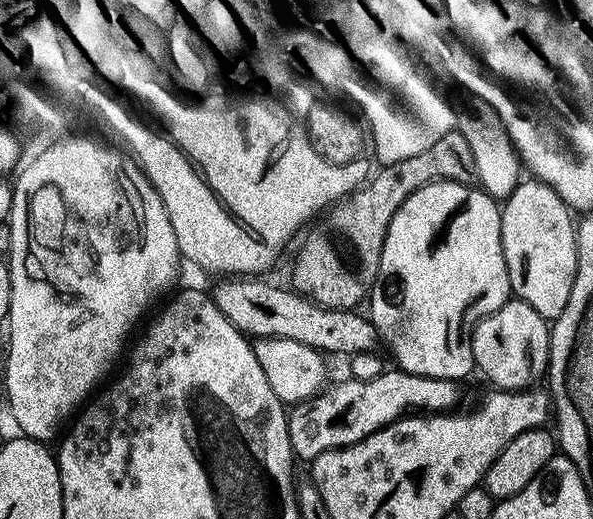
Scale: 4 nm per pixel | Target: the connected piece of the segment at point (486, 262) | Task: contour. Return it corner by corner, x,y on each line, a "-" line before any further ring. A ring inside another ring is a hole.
451,180
420,186
420,190
413,192
400,210
396,210
384,238
380,270
368,295
368,317
379,332
381,343
390,347
399,369
425,369
422,367
437,354
438,348
445,346
446,339
454,332
454,369
448,372
449,379
462,382
470,370
472,372
475,365
470,337
474,325
500,310
512,296
501,245
501,216
499,201
481,187

